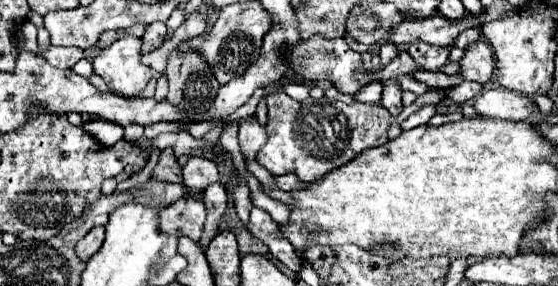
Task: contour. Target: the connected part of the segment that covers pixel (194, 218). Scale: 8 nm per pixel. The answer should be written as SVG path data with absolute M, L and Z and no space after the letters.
M181 198L169 208L163 208L159 214L161 230L167 234L189 236L195 242L201 240L203 224L205 224L205 204L201 200L189 200Z

